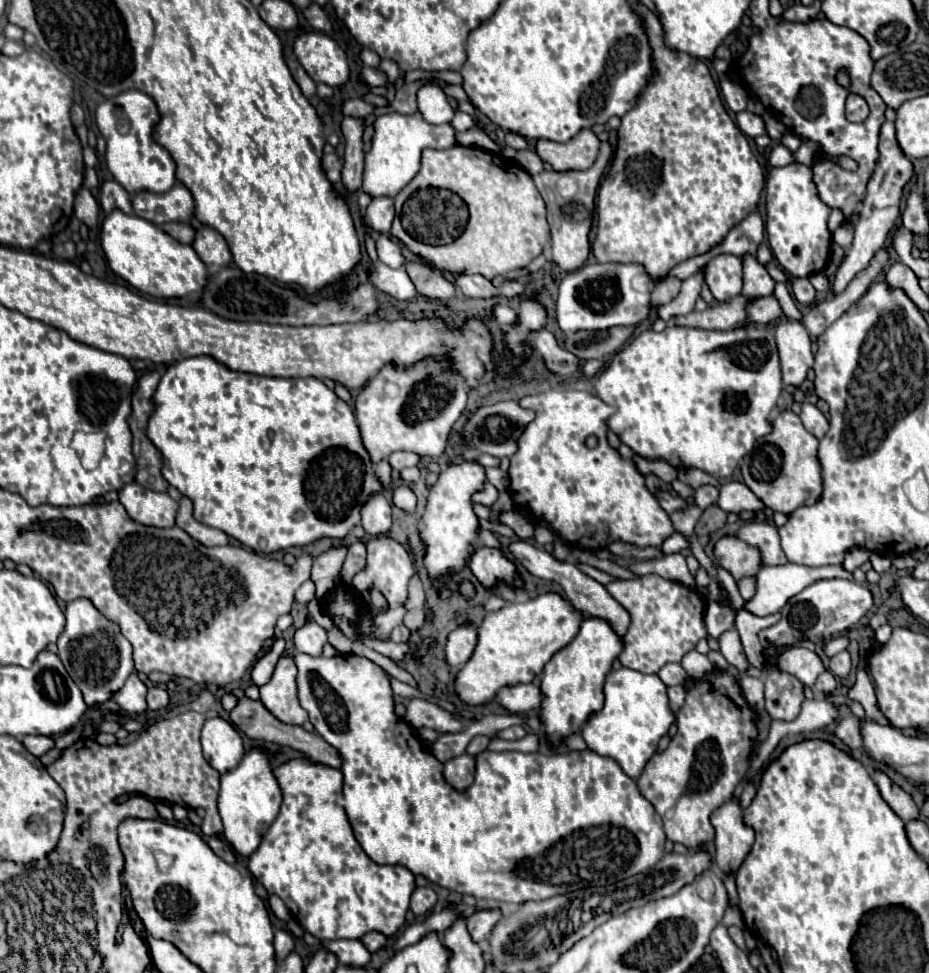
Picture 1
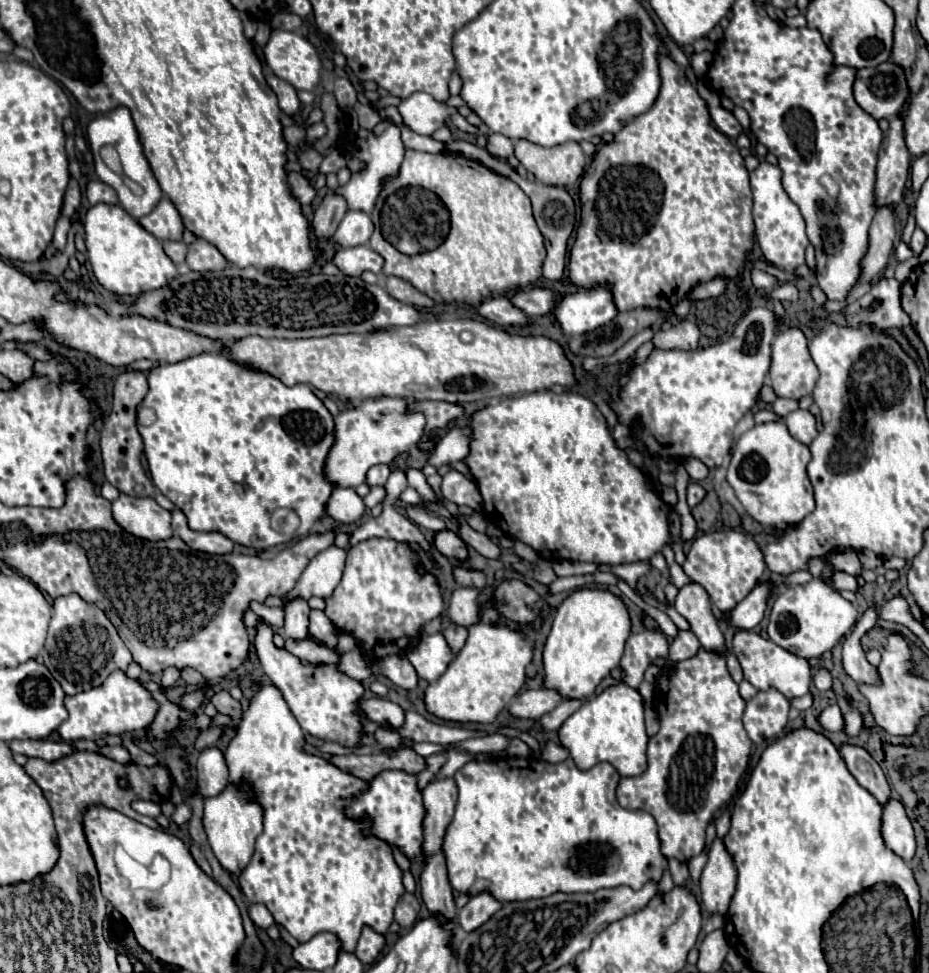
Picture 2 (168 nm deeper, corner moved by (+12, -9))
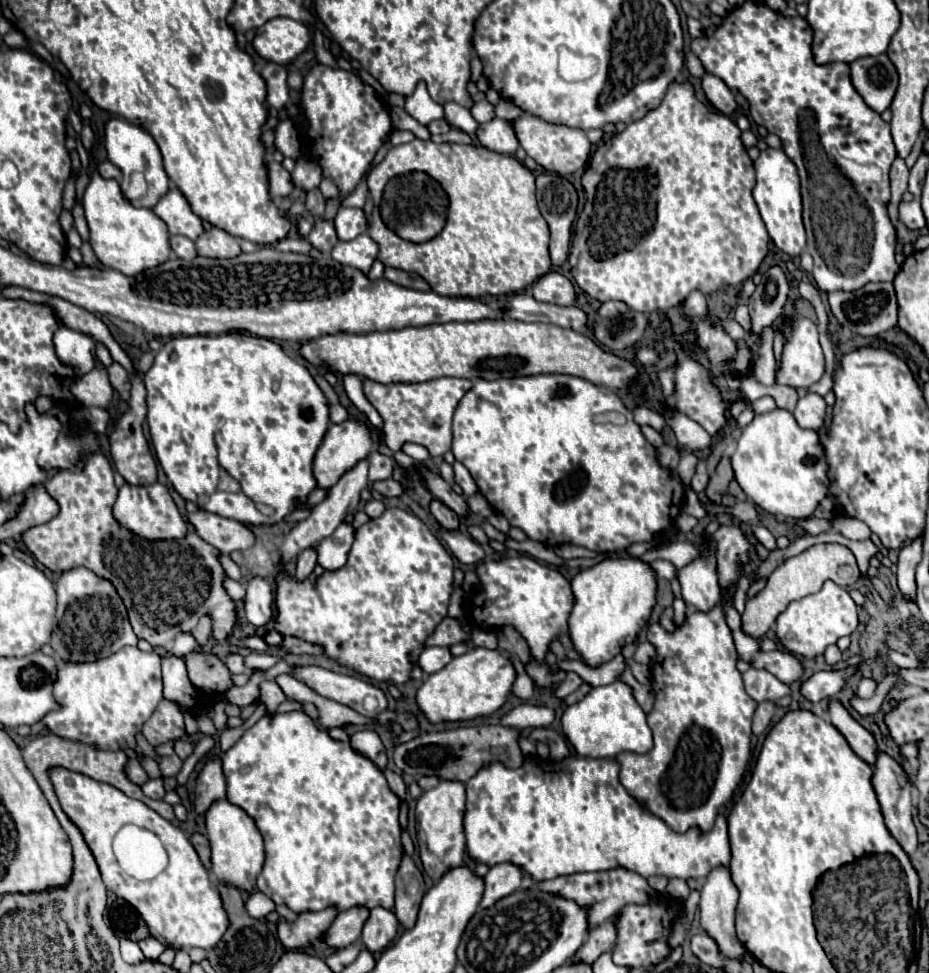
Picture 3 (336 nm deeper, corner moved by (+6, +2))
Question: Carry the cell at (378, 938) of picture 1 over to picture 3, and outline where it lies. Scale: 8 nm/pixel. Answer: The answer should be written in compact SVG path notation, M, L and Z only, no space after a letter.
M375 907L369 911L369 919L365 921L361 939L371 953L383 951L397 935L397 925L399 921L391 911L383 907Z

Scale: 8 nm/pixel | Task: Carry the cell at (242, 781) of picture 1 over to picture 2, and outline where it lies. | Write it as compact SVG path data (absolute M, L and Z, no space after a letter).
M229 784L219 796L205 800L203 826L219 864L231 874L241 874L255 852L255 840L263 830L263 810L257 802L249 800L249 796L245 796L239 788Z

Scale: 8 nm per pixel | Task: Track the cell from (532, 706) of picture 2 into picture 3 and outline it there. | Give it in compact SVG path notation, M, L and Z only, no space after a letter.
M567 673L565 679L555 687L555 697L557 697L557 699L565 699L565 697L567 697L569 693L573 693L581 683L583 683L583 681L579 679L579 675Z

